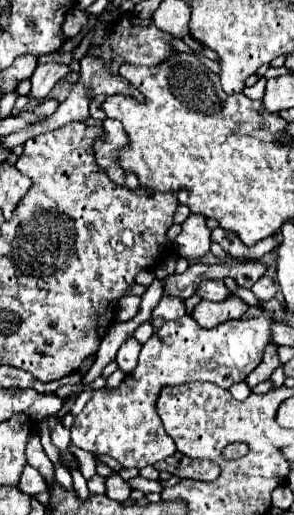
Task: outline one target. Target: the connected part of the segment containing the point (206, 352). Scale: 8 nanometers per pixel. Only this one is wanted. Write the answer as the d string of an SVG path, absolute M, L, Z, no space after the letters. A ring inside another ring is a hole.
M263 313L257 319L237 319L221 323L213 329L203 329L195 323L193 317L183 315L175 321L167 321L159 331L153 333L153 337L143 345L139 353L139 363L131 375L127 375L117 389L97 389L93 397L87 401L83 411L73 419L71 425L71 443L77 445L83 451L95 453L95 455L109 455L117 459L123 467L147 467L155 465L157 461L163 461L171 457L177 449L173 439L165 433L161 419L157 415L155 403L159 397L161 387L173 387L187 381L209 381L223 389L229 389L233 383L243 381L261 361L263 349L269 343L269 327L273 325L271 313Z

